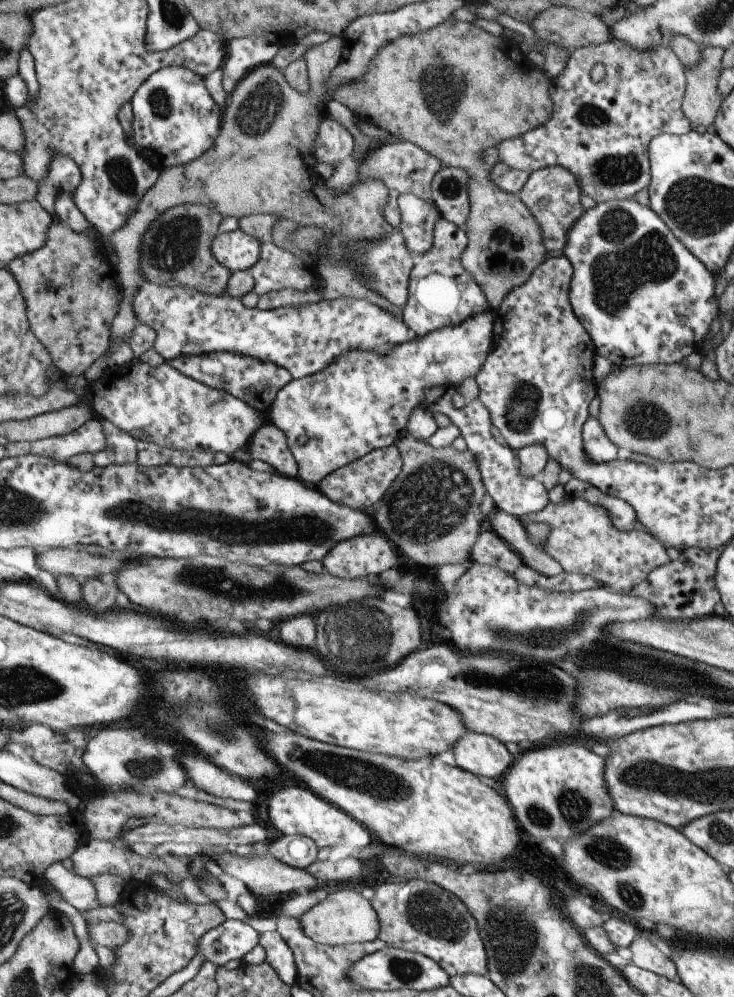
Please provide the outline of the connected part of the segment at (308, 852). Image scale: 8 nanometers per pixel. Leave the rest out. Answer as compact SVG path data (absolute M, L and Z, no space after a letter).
M283 835L266 847L271 856L294 868L307 869L317 861L319 846L307 836Z

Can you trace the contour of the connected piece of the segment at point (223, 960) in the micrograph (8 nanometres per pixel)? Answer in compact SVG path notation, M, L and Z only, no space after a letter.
M227 920L204 936L198 954L217 966L225 966L231 960L242 959L259 944L260 933L253 926L241 920Z

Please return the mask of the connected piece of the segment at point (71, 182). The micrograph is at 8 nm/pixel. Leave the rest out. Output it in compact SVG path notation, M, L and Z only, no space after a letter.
M59 153L51 158L51 166L48 169L47 180L59 192L74 194L75 190L79 188L83 176L73 158Z

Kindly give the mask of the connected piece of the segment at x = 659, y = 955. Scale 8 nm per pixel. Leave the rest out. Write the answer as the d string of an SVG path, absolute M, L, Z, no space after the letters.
M639 932L628 948L631 951L630 963L634 966L663 976L667 980L678 980L671 959L667 958L661 950L657 950L657 946L651 943L645 933Z

